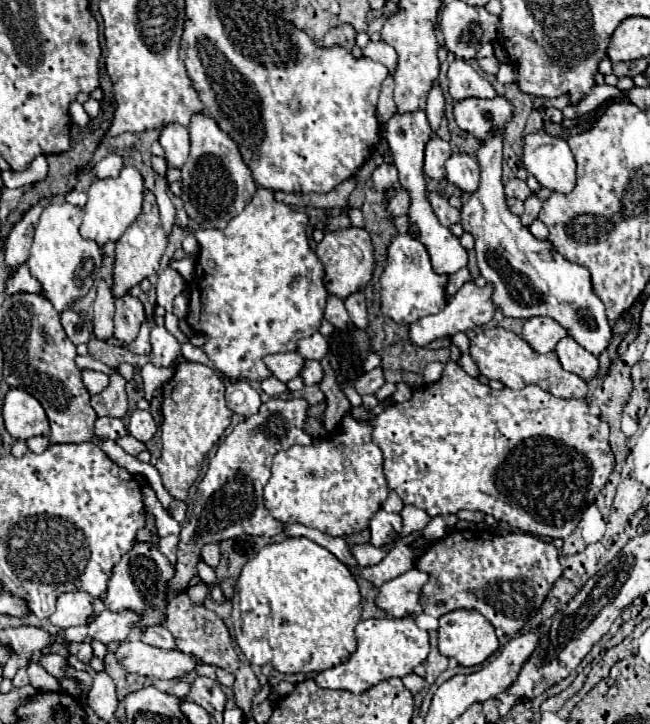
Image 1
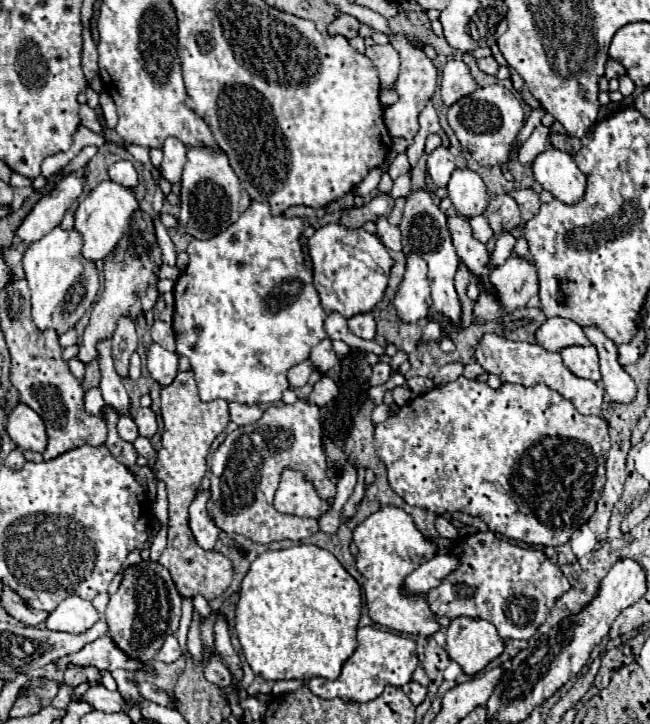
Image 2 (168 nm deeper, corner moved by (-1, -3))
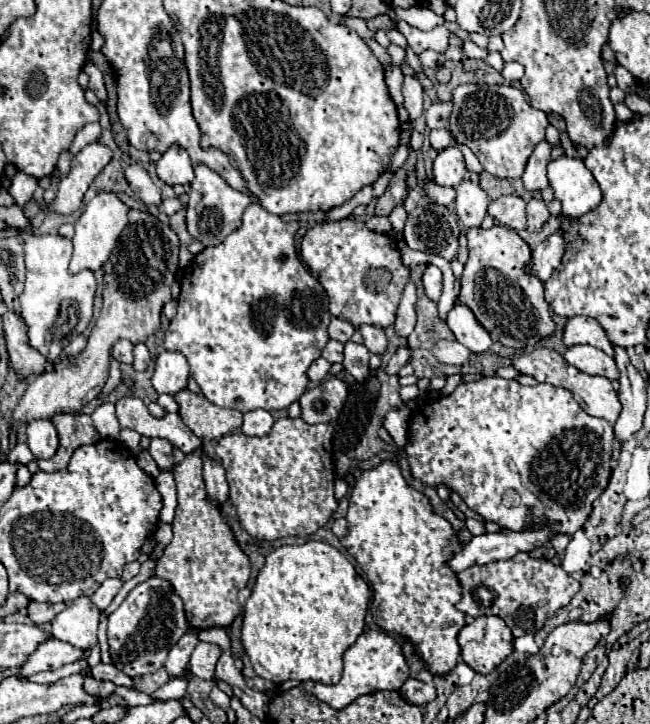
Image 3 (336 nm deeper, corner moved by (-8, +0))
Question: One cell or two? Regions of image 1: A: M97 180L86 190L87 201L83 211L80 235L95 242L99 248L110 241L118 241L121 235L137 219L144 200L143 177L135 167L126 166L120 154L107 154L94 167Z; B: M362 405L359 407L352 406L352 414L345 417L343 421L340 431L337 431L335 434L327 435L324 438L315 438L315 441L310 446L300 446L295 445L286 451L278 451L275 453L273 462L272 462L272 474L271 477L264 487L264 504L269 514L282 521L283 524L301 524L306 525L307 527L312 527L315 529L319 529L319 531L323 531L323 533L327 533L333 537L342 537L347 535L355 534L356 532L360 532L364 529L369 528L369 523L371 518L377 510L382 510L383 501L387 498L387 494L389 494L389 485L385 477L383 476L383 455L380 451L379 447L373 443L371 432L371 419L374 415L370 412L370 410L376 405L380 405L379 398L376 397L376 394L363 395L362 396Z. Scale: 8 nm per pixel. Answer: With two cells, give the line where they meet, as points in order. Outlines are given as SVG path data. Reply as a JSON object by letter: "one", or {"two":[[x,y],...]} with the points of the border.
{"A":{"two":[[124,164],[117,176],[97,178]]},"B":"one"}

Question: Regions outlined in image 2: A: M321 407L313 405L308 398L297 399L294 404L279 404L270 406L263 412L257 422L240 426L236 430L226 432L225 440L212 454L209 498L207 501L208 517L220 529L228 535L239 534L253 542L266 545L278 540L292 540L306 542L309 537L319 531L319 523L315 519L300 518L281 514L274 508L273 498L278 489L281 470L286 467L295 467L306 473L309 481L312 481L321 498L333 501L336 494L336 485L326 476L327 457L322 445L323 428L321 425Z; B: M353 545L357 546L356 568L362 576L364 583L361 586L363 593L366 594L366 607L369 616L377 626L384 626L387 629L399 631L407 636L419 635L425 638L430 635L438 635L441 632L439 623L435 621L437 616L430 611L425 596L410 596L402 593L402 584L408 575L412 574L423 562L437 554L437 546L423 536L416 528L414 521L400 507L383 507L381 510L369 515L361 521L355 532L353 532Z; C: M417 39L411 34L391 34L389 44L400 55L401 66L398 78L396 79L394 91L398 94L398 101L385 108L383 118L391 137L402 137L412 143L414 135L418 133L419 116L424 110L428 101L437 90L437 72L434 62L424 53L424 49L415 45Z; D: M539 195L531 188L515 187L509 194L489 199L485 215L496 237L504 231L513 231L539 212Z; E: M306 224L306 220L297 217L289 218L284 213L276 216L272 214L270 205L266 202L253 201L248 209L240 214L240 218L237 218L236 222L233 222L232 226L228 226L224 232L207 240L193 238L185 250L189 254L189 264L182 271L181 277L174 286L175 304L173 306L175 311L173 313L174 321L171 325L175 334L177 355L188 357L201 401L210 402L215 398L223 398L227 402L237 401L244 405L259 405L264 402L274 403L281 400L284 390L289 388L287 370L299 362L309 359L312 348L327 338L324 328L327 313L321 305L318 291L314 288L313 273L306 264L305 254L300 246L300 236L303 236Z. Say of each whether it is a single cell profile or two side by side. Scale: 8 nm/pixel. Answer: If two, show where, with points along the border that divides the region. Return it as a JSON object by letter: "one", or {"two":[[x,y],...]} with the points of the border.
{"A":"one","B":"one","C":"one","D":{"two":[[509,194],[519,207],[523,224]]},"E":"one"}

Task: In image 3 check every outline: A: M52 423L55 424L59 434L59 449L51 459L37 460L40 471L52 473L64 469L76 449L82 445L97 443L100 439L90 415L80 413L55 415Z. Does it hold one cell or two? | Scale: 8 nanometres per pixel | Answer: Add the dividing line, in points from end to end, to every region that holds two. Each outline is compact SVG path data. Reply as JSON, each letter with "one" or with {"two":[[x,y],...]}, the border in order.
{"A":"one"}

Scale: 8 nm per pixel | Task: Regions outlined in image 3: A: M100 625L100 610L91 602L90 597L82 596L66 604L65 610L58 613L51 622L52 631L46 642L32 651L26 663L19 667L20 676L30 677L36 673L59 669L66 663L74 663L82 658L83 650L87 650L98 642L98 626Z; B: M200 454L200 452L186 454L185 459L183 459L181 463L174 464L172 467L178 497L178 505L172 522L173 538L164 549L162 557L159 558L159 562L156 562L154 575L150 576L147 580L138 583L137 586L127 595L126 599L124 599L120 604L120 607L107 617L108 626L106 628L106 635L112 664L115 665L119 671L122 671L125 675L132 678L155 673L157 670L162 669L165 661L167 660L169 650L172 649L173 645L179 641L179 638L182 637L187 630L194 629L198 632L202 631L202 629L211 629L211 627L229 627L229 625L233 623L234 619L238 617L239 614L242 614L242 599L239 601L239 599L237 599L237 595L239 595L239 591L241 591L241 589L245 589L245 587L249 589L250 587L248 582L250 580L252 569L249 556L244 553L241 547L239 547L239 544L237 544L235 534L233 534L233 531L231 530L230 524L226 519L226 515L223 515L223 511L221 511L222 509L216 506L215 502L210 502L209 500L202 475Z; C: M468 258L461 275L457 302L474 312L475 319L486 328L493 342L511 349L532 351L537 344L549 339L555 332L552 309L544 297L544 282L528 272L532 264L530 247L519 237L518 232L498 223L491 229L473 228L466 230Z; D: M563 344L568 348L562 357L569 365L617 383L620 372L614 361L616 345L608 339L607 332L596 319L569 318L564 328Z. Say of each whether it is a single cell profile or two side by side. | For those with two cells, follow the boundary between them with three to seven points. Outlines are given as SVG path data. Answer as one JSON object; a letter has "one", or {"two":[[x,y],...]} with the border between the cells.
{"A":{"two":[[52,636],[67,642],[82,650]]},"B":{"two":[[154,575],[164,578],[182,601],[185,618],[190,628]]},"C":"one","D":{"two":[[568,347],[572,344],[587,343],[600,348],[613,357]]}}

